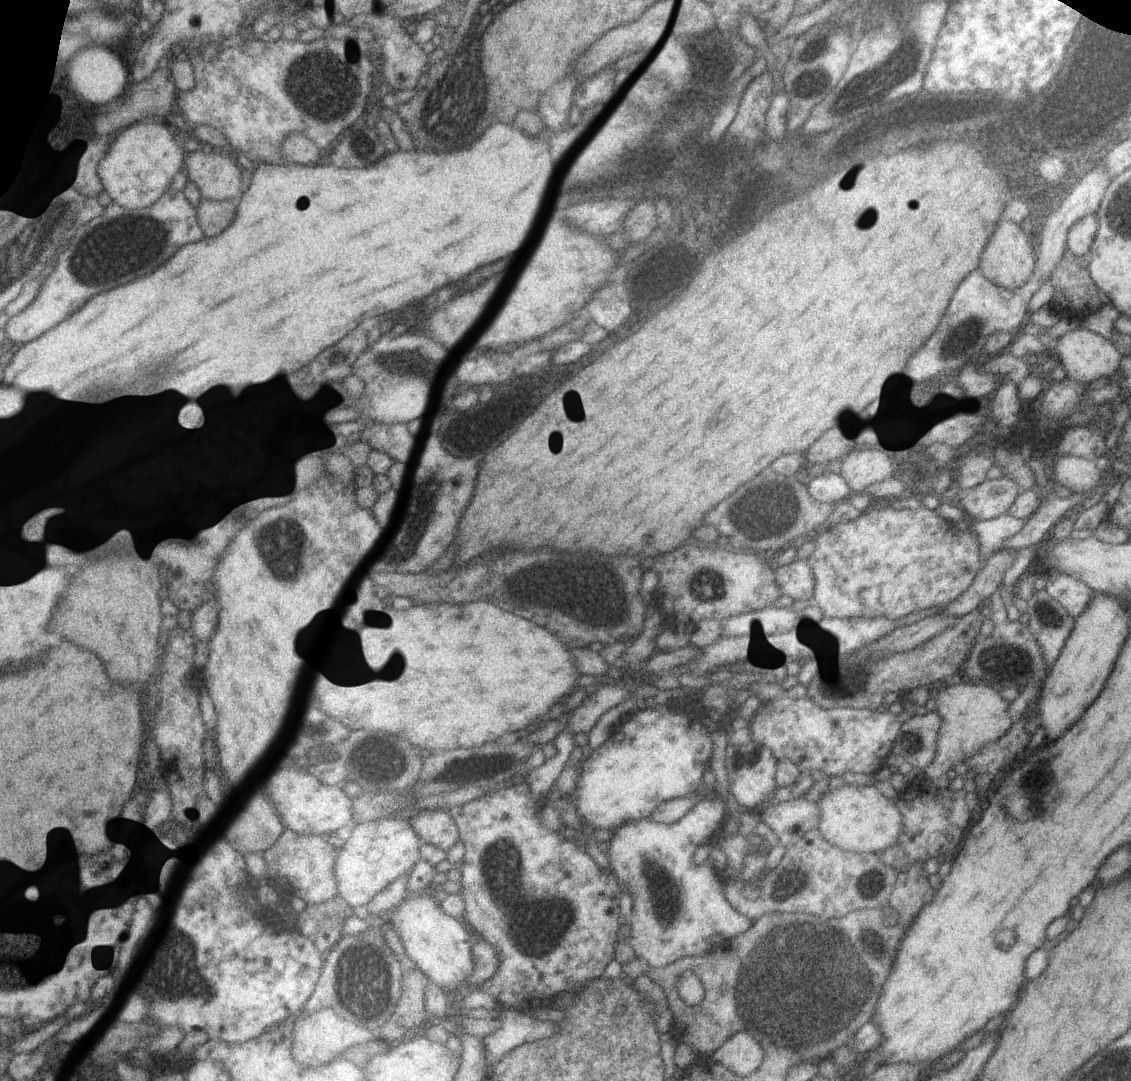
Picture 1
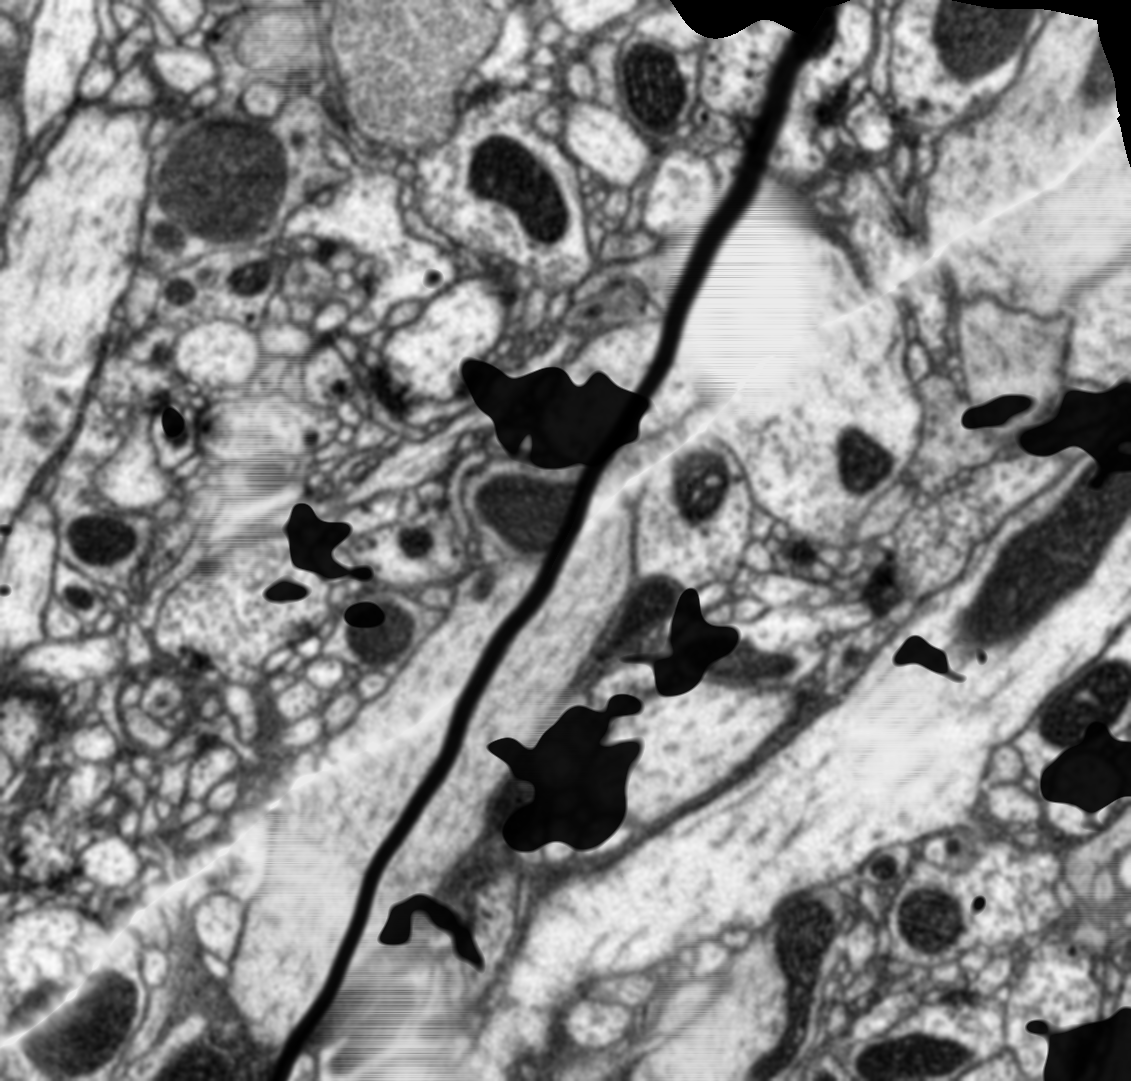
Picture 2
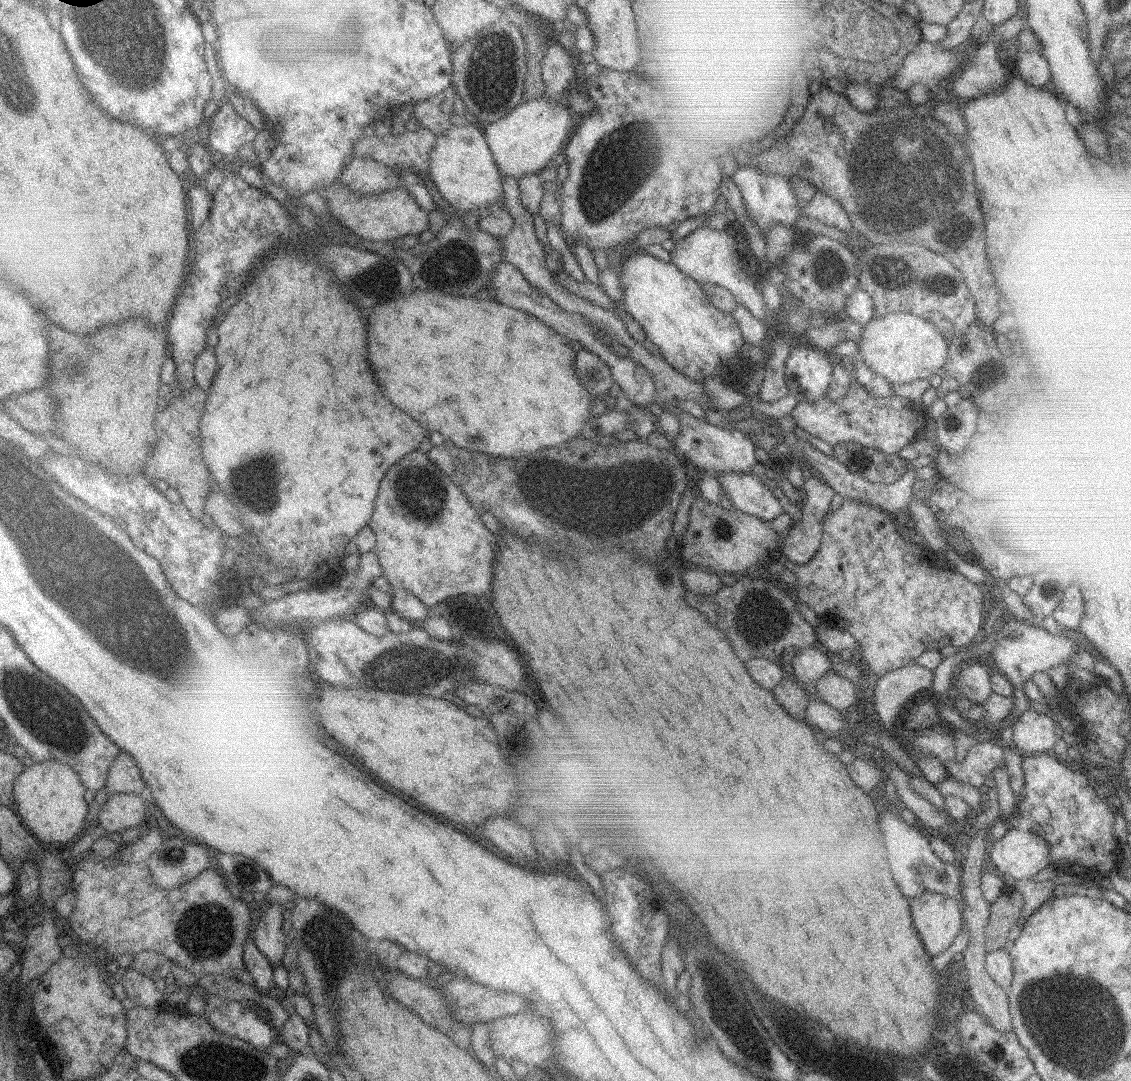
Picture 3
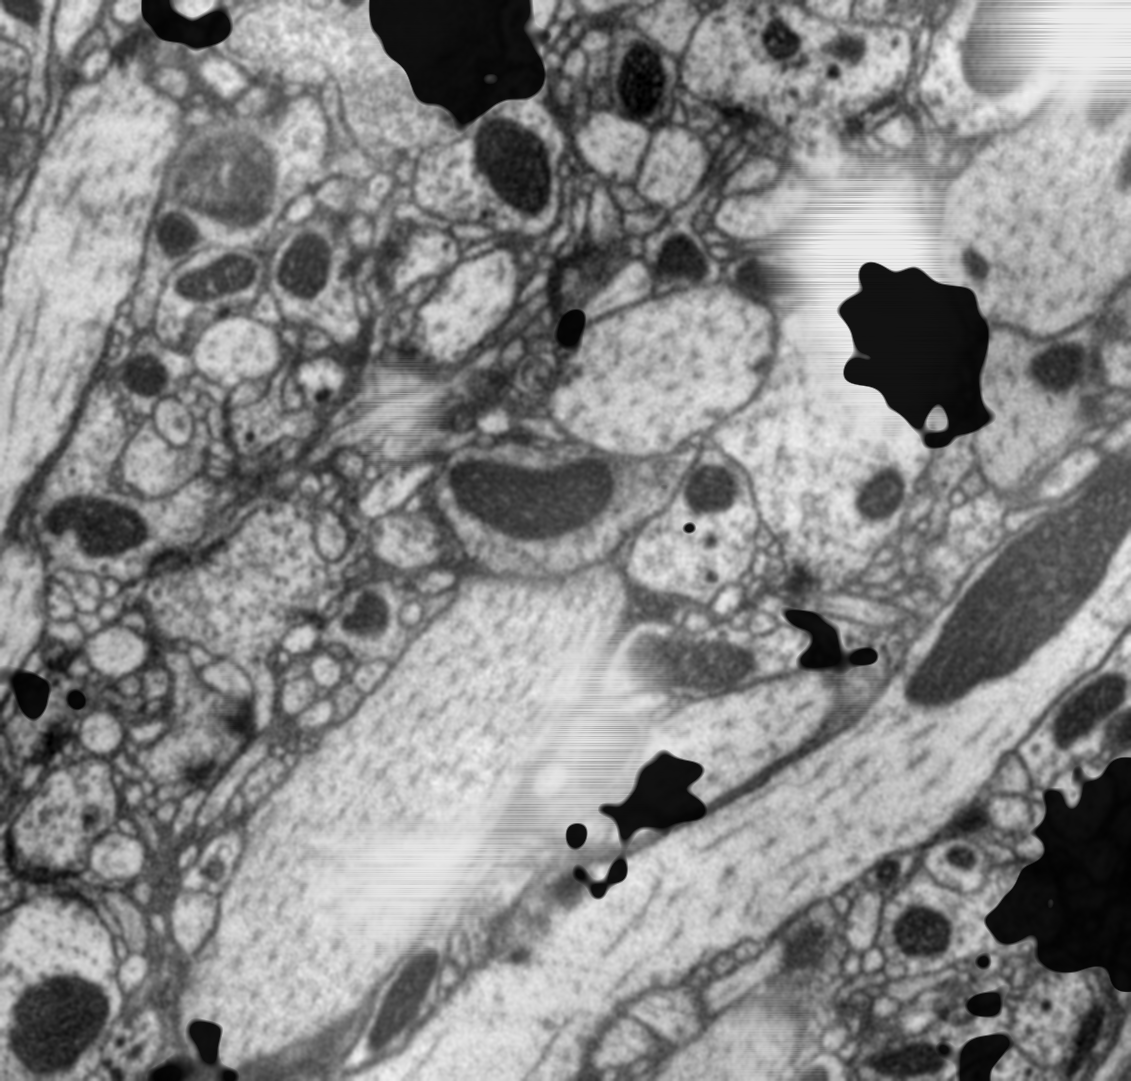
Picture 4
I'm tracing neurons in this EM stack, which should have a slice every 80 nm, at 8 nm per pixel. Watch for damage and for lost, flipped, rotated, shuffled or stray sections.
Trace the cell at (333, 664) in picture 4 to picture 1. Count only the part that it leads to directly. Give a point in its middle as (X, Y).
(829, 486)

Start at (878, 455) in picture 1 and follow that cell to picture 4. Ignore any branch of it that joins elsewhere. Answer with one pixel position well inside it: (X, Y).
(295, 697)

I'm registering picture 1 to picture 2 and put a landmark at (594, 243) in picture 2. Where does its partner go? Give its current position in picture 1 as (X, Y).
(460, 834)

